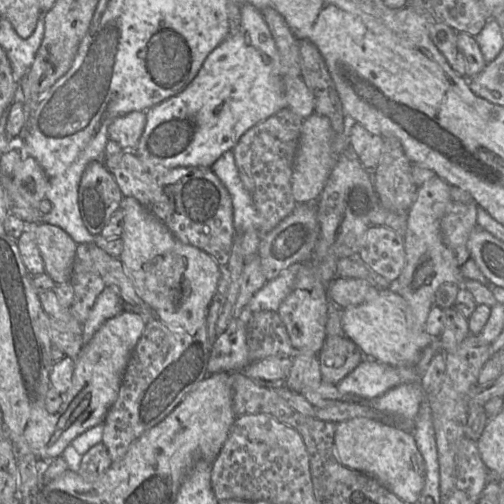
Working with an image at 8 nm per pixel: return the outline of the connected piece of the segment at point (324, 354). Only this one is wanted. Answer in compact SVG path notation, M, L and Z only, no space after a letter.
M327 336L318 353L322 381L337 385L363 359L359 346L347 336Z

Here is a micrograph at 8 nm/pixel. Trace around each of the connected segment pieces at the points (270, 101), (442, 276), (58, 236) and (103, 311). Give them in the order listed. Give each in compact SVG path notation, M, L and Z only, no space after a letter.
M244 4L239 32L228 35L208 55L196 77L182 92L146 111L146 124L134 153L147 165L210 168L222 154L232 151L246 131L284 108L286 99L276 43L262 11L252 4Z
M435 176L421 185L408 209L407 229L403 236L405 265L398 279L389 288L399 293L408 305L408 328L414 334L425 331L425 324L431 308L435 305L435 293L445 283L454 283L468 290L477 304L490 307L498 303L489 286L478 281L465 279L451 252L445 246L441 232L441 220L452 202L450 185L441 177Z
M38 223L30 227L44 261L45 272L56 285L68 283L72 274L77 243L58 226Z
M106 286L98 296L87 320L82 324L83 345L87 344L99 328L109 319L125 310L125 304L115 291Z

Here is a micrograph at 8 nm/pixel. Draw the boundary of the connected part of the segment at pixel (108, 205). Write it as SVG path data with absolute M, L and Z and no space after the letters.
M92 161L85 168L78 188L78 202L85 227L99 236L124 196L103 162Z

